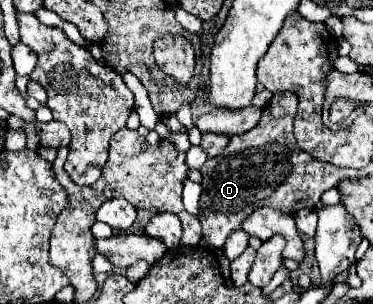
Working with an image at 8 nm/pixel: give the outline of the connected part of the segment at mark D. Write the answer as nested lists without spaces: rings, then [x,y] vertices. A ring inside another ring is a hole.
[[[274,93],[272,101],[262,109],[260,123],[242,135],[234,135],[222,155],[208,159],[200,167],[202,195],[198,205],[206,245],[222,249],[226,237],[240,229],[244,219],[258,207],[272,207],[288,215],[304,207],[314,209],[324,191],[338,187],[344,177],[350,177],[346,169],[316,161],[296,145],[292,132],[297,106],[294,93]],[[282,159],[290,161],[292,167],[282,167]]]

